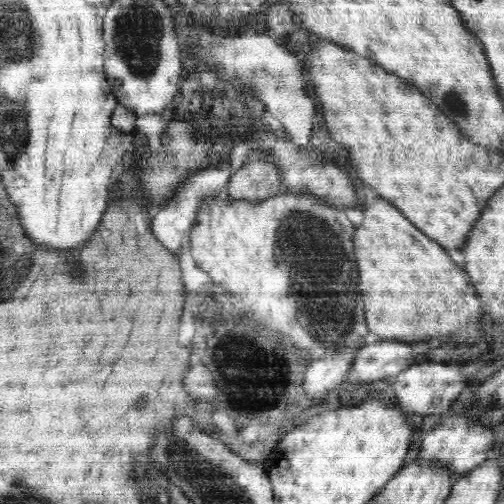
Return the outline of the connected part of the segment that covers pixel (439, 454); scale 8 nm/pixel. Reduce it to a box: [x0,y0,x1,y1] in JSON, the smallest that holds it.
[418,413,494,483]

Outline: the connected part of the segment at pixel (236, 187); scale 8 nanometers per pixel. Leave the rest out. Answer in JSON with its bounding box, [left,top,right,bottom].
[225,150,281,204]

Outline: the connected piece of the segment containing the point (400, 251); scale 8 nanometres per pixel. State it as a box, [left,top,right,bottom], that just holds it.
[354,197,483,346]

